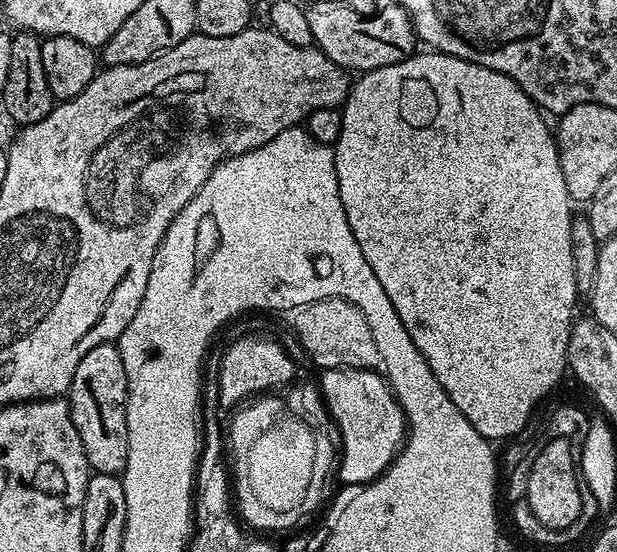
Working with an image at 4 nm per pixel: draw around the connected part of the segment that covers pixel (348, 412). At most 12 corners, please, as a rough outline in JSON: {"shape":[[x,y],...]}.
{"shape":[[374,370],[320,376],[341,431],[337,475],[374,482],[395,459],[406,417]]}

